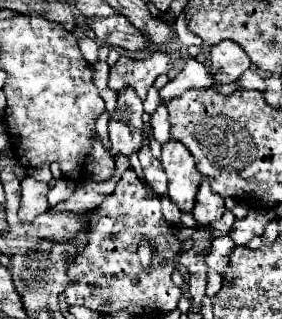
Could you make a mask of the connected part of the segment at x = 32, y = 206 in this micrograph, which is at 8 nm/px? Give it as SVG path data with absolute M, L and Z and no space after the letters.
M32 177L22 179L22 201L20 201L20 211L18 211L18 217L22 221L32 221L36 215L48 209L48 201L46 201L48 189L50 189L48 183L34 181Z

